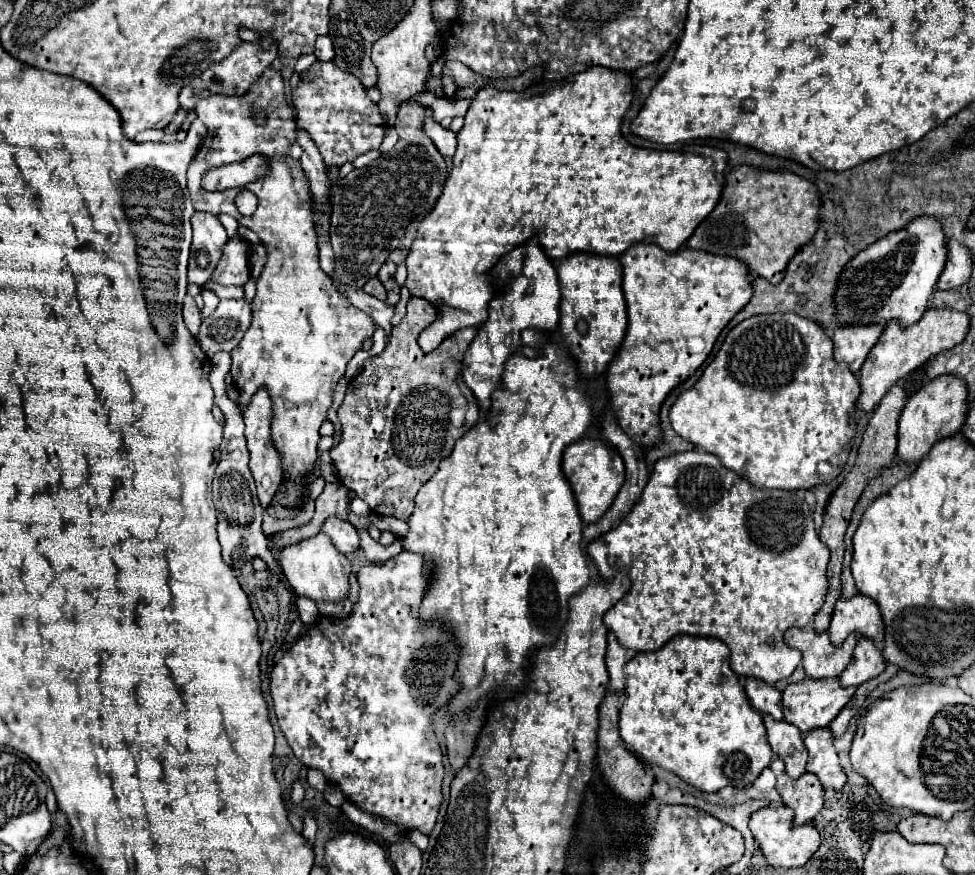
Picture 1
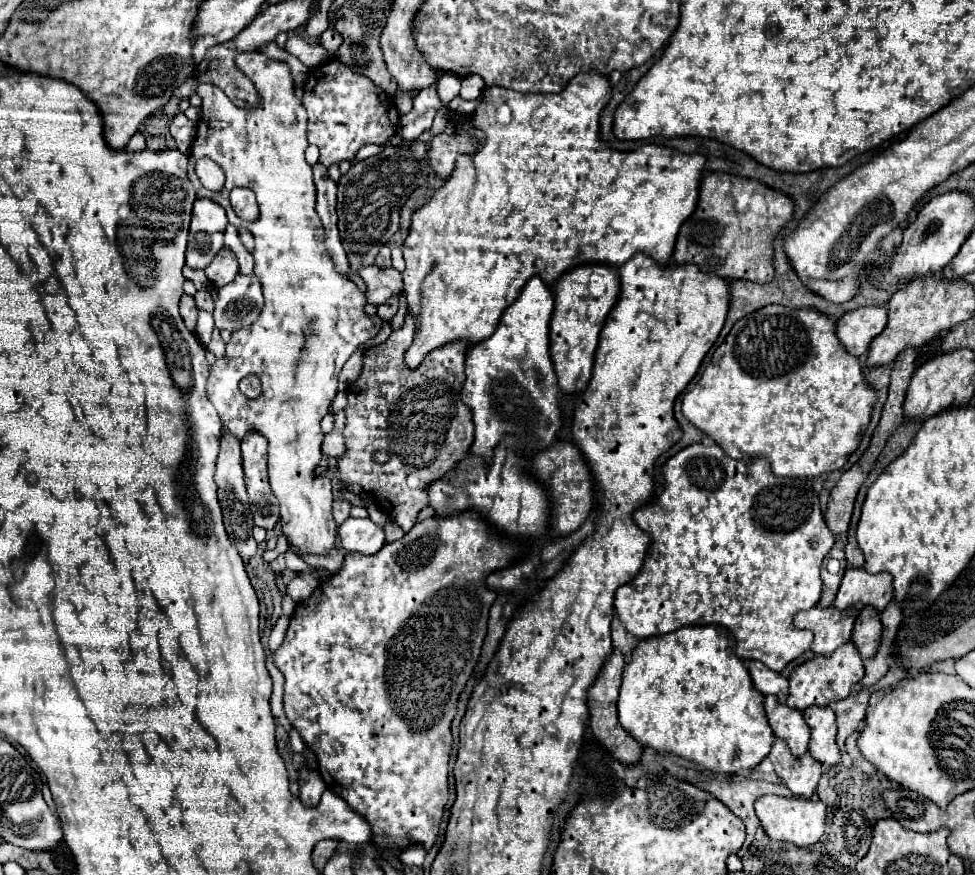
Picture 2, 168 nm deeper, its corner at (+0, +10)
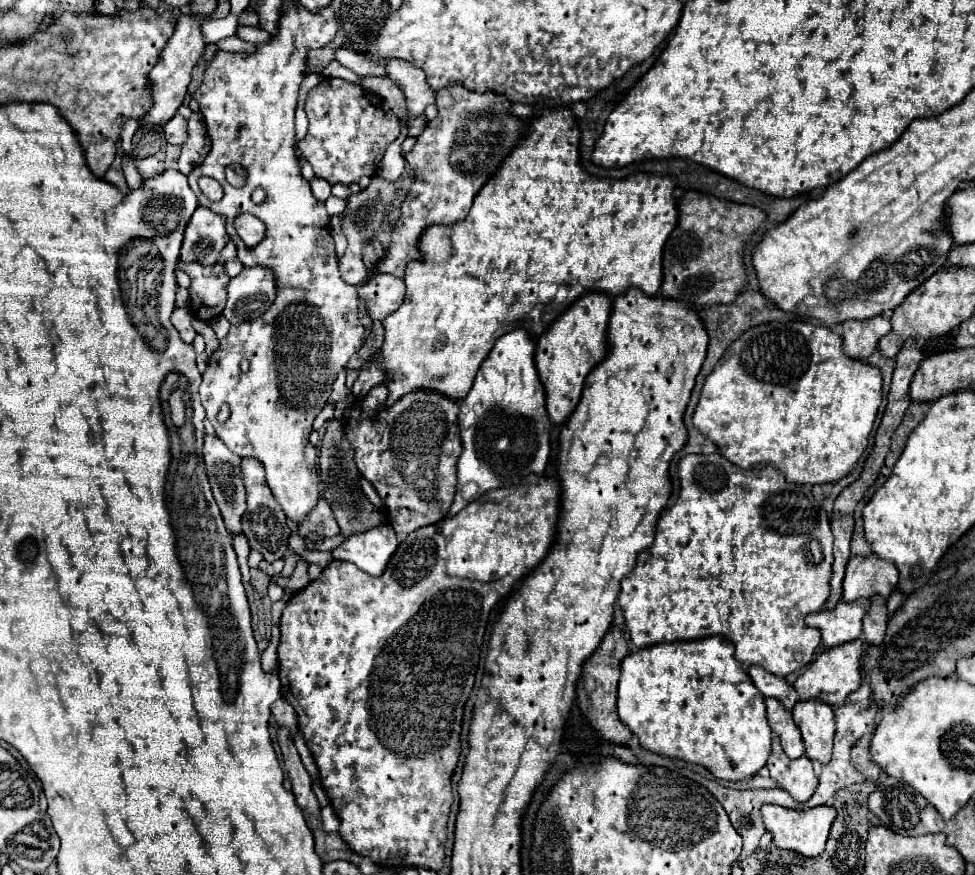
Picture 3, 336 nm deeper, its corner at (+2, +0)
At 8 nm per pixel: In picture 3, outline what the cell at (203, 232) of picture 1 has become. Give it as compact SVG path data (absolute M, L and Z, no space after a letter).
M199 207L187 229L181 247L181 261L183 263L199 263L199 265L213 265L219 259L221 249L229 241L225 231L225 219L211 209Z

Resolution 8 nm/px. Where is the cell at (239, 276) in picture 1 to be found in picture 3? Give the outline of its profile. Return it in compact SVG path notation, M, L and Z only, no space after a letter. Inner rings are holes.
M181 263L179 269L183 269L191 277L191 311L195 317L203 321L211 321L213 317L221 315L227 299L227 283L229 275L225 273L221 263L215 263L211 267L201 267L195 263ZM203 307L207 309L207 315L201 311Z

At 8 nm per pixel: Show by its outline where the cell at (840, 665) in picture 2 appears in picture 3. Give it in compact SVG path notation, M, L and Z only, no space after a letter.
M861 639L853 641L853 643L845 643L845 645L837 645L833 649L825 649L823 653L817 655L817 659L807 665L805 673L797 677L797 681L793 683L799 699L821 699L827 705L839 707L847 701L847 697L857 691L861 687L861 677L863 677L863 669L861 669L861 655L863 655L865 643Z

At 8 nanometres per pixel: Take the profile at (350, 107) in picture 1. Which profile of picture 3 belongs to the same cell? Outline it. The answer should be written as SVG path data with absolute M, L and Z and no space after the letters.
M325 77L309 91L305 113L309 117L309 131L297 143L303 157L311 163L317 177L333 183L353 183L365 175L373 175L385 149L397 139L399 123L391 109L375 95L363 91L359 85L337 77Z

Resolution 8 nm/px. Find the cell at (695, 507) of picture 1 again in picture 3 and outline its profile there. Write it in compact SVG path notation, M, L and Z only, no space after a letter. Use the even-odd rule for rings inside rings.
M719 453L685 455L677 465L677 475L681 479L681 489L683 491L677 499L677 503L671 509L667 509L665 515L661 515L661 519L657 521L657 535L655 535L655 541L667 541L667 549L665 551L659 549L657 553L651 553L651 557L643 557L643 561L639 561L639 565L633 569L633 573L629 573L627 579L621 581L619 605L621 605L621 611L623 611L625 625L627 625L627 631L631 635L631 641L639 649L643 649L643 647L651 647L651 645L657 645L657 643L725 635L735 643L735 659L741 665L757 665L757 667L763 667L769 673L781 675L781 677L809 665L813 661L813 655L815 655L819 643L821 643L821 635L813 627L805 629L805 615L817 613L817 611L823 609L823 605L829 597L829 579L831 579L831 565L833 565L833 551L831 551L833 535L831 535L831 529L829 529L829 517L827 517L825 509L821 507L821 503L815 501L811 487L805 491L805 487L801 487L801 485L787 483L785 477L771 465L761 467L759 475L755 475L751 471L743 471L743 469L735 467L733 463L729 463ZM799 497L809 497L809 509L803 511L803 507L799 507L799 503L797 503Z

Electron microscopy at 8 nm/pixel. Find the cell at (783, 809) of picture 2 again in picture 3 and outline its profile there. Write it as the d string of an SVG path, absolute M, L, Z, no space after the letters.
M763 805L761 815L767 831L773 835L773 843L779 849L791 849L805 857L817 857L825 851L825 841L827 841L831 823L837 817L837 811L827 805L813 807L813 809L785 809L779 805Z

